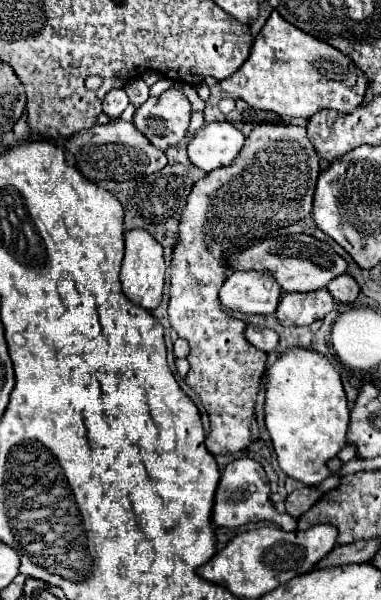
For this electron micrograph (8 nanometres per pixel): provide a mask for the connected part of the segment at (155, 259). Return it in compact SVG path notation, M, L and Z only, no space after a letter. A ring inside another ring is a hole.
M134 228L126 232L126 252L124 252L124 262L120 270L120 282L122 282L122 292L138 306L146 310L158 308L162 300L162 290L164 290L164 258L162 258L162 246L158 240L144 228Z

